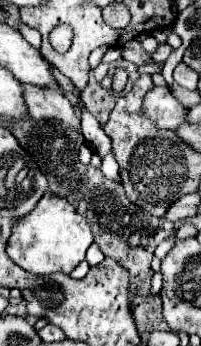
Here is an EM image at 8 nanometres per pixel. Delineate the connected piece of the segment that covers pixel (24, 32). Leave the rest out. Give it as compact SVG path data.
M21 20L17 22L17 30L21 32L21 36L33 46L33 48L39 48L41 46L41 34L37 32L37 30L33 30L33 28L29 28L27 24L23 24Z

